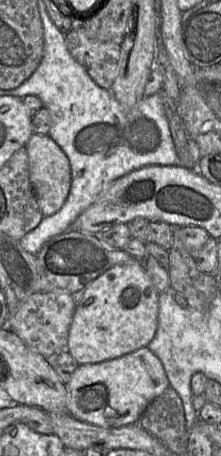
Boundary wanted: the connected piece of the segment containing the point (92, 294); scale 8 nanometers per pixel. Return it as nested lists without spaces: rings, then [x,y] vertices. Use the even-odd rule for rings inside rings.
[[[144,259],[115,265],[76,297],[67,337],[67,352],[79,365],[112,360],[147,347],[158,327],[159,293],[144,267]]]

